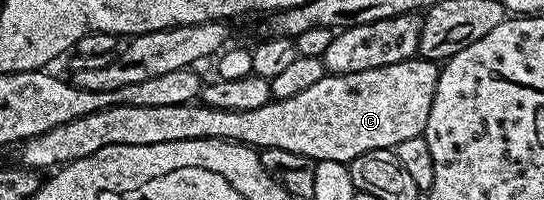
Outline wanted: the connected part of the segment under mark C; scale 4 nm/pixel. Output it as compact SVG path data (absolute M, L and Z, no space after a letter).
M414 56L399 64L387 64L383 68L371 68L367 72L355 72L352 76L329 74L323 80L319 80L319 84L306 88L304 92L287 98L274 98L273 101L263 104L263 108L255 108L251 112L211 108L200 101L152 108L143 108L139 104L112 106L99 112L91 112L91 116L83 116L79 120L67 120L67 124L59 124L59 128L51 128L51 132L43 132L34 138L25 139L20 143L18 150L21 151L18 152L16 161L27 169L45 172L50 168L63 167L83 156L91 156L99 152L99 148L115 144L142 146L171 144L179 140L218 138L224 142L239 142L242 146L261 150L285 149L287 152L309 157L316 163L323 160L339 160L348 164L372 150L393 150L403 140L424 135L427 116L431 116L431 104L435 100L438 73L438 63Z

